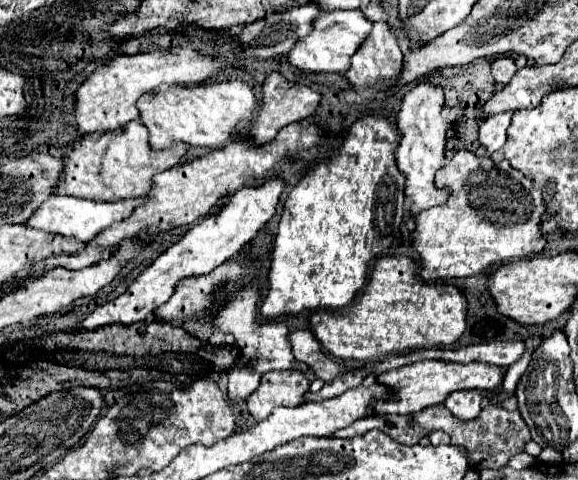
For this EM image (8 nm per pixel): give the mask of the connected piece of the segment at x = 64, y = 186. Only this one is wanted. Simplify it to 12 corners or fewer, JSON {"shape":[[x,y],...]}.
{"shape":[[140,121],[84,137],[56,189],[92,201],[142,197],[188,145],[152,149]]}

